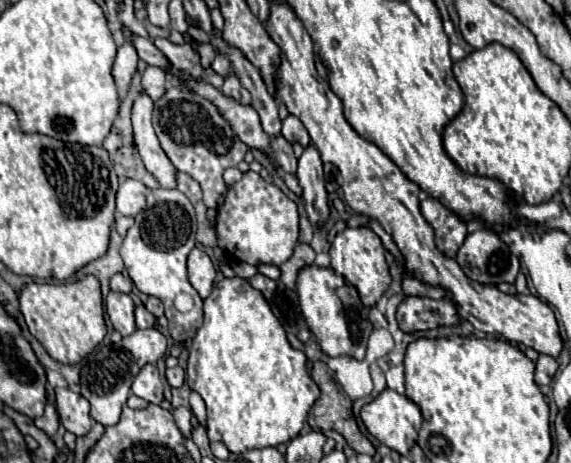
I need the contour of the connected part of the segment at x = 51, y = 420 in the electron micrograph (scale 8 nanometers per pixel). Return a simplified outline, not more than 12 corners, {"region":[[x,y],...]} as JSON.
{"region":[[47,404],[45,414],[35,418],[35,426],[47,436],[59,428],[55,406]]}

